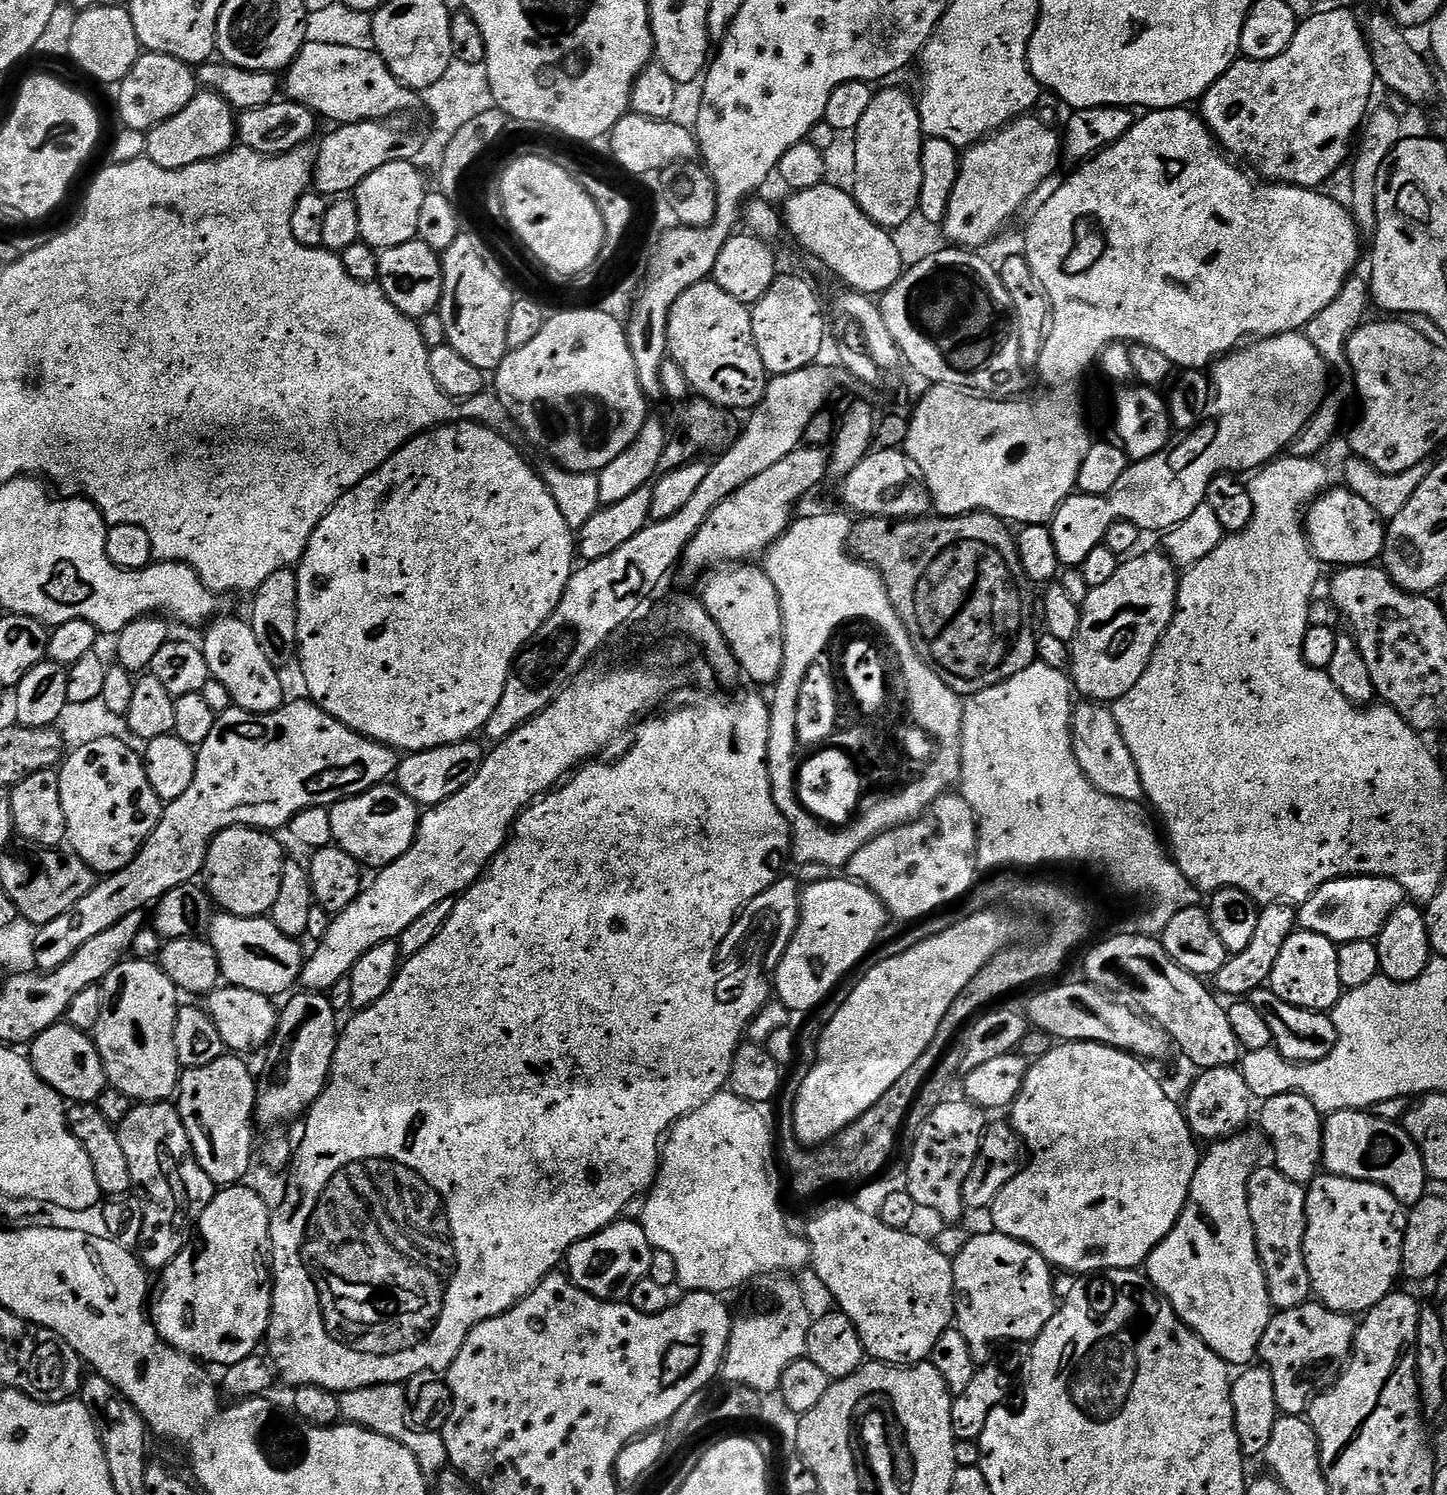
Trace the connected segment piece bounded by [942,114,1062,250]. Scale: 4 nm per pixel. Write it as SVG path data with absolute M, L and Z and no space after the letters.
M1025 114L991 136L963 149L958 170L958 182L954 182L954 194L950 194L950 206L944 215L942 231L949 245L965 250L984 250L988 243L1004 228L1004 223L1035 194L1040 183L1062 160L1062 136L1048 124L1043 124L1036 114Z

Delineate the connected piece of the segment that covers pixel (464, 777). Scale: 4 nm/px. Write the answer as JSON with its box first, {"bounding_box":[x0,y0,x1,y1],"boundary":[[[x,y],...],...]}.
{"bounding_box":[396,739,486,806],"boundary":[[[475,739],[463,740],[461,744],[447,744],[425,752],[407,753],[396,765],[396,787],[401,788],[417,806],[435,806],[446,802],[446,798],[458,794],[462,786],[470,786],[470,782],[474,782],[474,774],[482,770],[486,752],[476,743]]]}

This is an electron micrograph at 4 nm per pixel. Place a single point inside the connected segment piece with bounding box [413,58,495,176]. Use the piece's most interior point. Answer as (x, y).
(463, 93)

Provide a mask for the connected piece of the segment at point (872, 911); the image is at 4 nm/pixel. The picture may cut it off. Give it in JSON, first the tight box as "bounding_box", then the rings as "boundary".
{"bounding_box":[774,878,890,1012],"boundary":[[[851,878],[814,882],[803,889],[800,897],[800,922],[788,944],[782,962],[774,970],[774,996],[792,1012],[808,1012],[820,1007],[837,991],[836,983],[881,939],[880,931],[890,917],[884,903],[869,888]]]}

